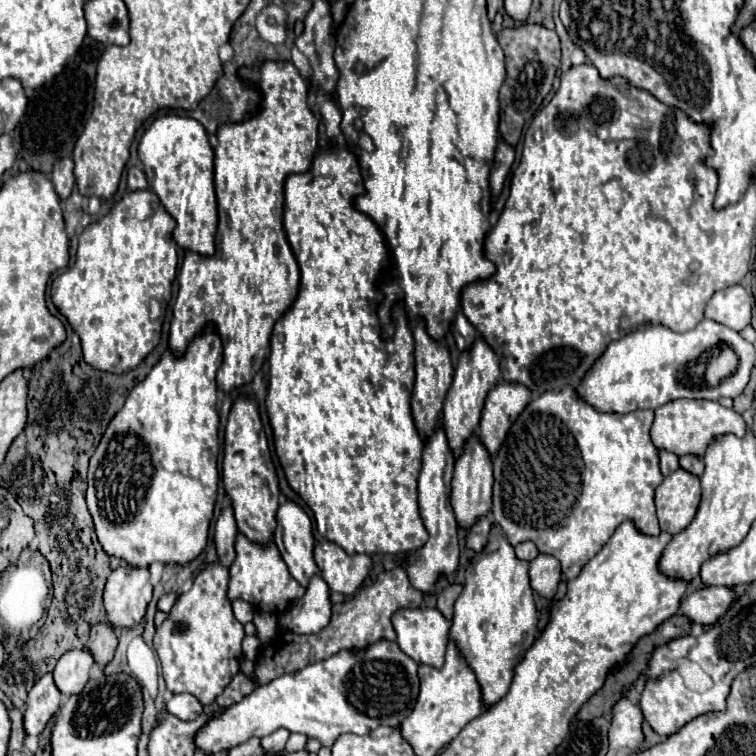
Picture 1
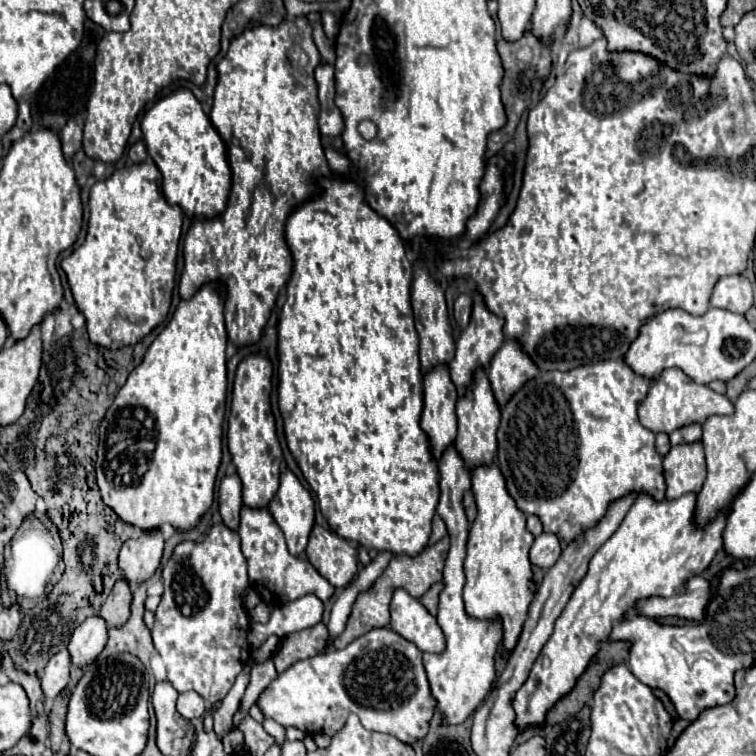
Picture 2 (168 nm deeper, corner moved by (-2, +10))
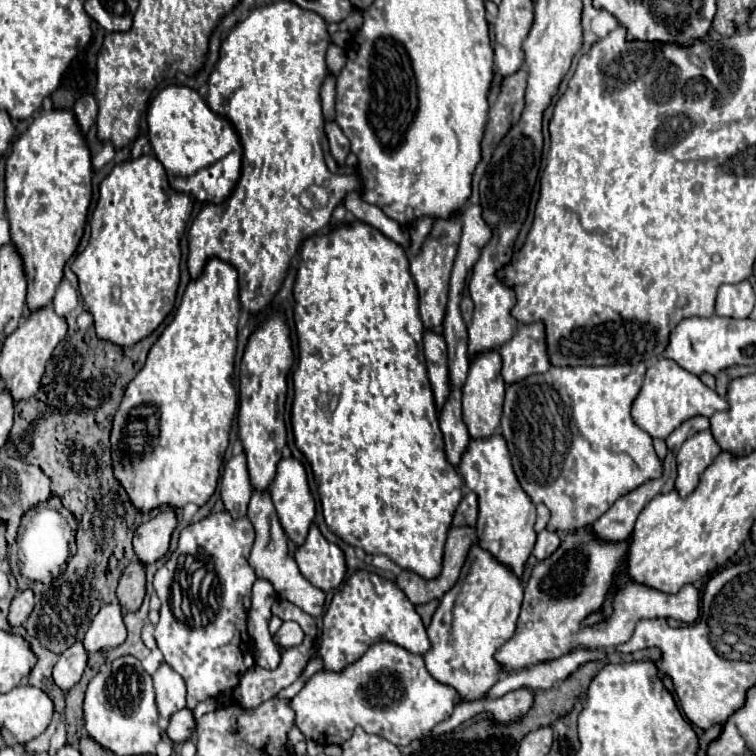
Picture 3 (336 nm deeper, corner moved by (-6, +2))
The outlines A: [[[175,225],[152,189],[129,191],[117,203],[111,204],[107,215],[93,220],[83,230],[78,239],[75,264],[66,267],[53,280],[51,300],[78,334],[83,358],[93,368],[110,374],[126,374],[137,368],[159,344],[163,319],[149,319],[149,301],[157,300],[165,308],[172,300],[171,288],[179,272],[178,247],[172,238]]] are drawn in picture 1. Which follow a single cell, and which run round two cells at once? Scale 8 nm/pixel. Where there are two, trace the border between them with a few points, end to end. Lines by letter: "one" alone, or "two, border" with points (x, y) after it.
A: one

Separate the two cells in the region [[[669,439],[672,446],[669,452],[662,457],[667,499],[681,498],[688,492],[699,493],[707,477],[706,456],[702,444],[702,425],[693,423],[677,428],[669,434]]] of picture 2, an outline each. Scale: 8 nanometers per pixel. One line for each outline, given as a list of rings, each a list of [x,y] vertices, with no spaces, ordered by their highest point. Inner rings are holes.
[[[693,423],[677,428],[669,434],[669,439],[672,445],[702,441],[702,425]]]
[[[702,441],[672,445],[662,457],[668,500],[688,492],[699,493],[707,477]]]

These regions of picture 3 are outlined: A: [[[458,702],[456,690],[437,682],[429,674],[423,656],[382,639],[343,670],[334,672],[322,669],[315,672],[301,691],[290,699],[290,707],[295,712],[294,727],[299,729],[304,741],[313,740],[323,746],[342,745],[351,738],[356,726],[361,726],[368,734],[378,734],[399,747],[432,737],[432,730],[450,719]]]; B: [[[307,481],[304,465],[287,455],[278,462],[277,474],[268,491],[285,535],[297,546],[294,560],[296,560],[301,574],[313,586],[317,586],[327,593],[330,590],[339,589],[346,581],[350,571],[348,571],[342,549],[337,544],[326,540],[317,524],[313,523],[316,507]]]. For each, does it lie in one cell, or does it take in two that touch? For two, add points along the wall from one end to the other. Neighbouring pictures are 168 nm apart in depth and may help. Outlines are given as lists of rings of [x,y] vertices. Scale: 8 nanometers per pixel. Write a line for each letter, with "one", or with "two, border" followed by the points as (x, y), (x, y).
A: one
B: two, border (312, 522), (304, 541), (297, 547)

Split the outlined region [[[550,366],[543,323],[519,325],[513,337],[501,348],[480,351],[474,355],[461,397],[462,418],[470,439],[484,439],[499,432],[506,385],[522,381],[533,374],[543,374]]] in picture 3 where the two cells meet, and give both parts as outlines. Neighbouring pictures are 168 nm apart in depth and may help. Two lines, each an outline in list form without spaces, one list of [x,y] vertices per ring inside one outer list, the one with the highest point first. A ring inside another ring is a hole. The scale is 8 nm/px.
[[[543,323],[519,325],[513,337],[498,352],[502,361],[501,377],[506,385],[533,374],[543,374],[551,366]]]
[[[498,349],[480,351],[471,359],[466,381],[462,387],[462,418],[470,439],[484,439],[500,429],[506,384],[501,377],[501,355]]]

